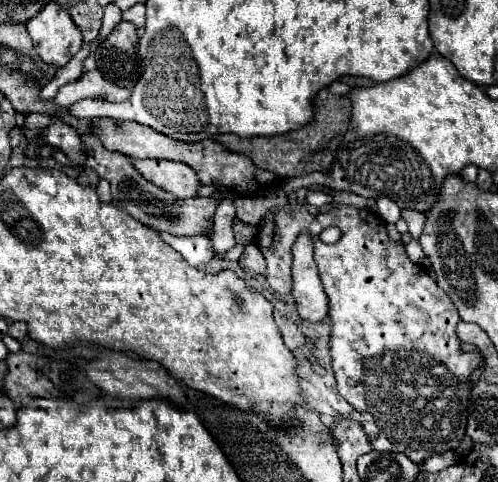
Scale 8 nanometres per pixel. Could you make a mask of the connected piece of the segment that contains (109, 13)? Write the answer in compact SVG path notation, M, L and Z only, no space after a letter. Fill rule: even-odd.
M109 2L109 4L105 6L105 16L103 16L103 26L101 26L99 38L105 38L107 32L111 32L115 24L119 24L119 20L121 20L121 10L117 8L115 2Z

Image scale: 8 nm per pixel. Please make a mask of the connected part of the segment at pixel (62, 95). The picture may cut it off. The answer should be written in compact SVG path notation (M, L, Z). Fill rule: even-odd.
M97 70L93 72L83 72L79 80L69 82L65 86L59 88L57 96L53 98L53 104L57 108L67 108L69 104L83 100L83 98L97 98L99 94L105 94L111 102L123 102L131 98L133 88L125 88L125 86L115 86L109 80L105 80Z

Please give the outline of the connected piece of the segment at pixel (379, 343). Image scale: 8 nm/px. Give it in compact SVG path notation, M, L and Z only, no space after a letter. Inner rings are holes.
M285 204L265 214L257 246L267 260L267 282L279 294L291 292L291 246L303 230L311 234L313 258L329 298L329 352L339 394L361 414L361 424L373 450L403 452L413 462L455 450L465 436L471 390L469 374L481 364L481 358L479 354L461 350L461 340L455 332L461 318L453 302L431 276L423 276L419 266L409 260L403 242L391 242L384 220L371 210L357 210L353 206L335 206L325 214L313 216L303 204ZM329 226L341 230L341 240L335 244L325 244L319 238Z

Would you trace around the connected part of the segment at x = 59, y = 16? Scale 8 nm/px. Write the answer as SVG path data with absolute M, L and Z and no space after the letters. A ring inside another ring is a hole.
M57 2L45 4L25 26L33 38L35 52L45 64L61 68L83 46L81 30L75 26L71 14Z

